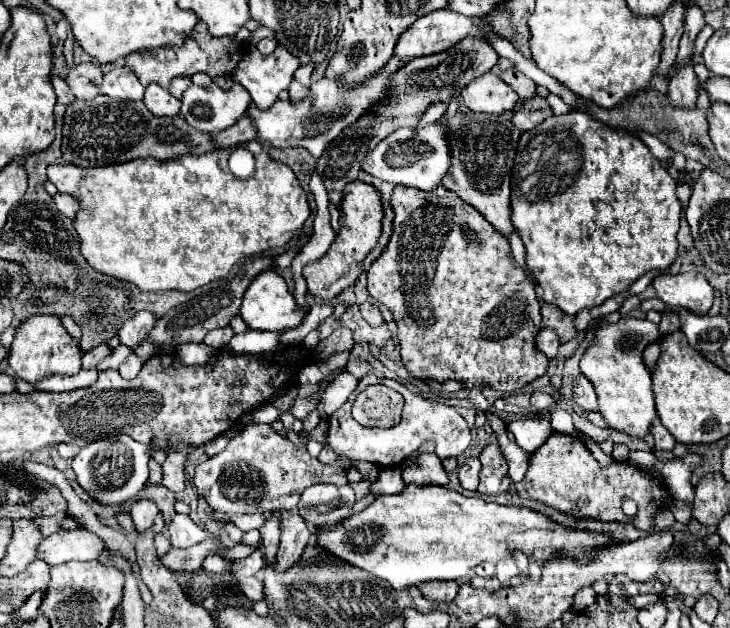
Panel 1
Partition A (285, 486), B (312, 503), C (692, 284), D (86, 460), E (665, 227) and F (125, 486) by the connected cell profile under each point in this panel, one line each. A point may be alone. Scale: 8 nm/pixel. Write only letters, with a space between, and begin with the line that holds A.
A
B
C
D F
E

